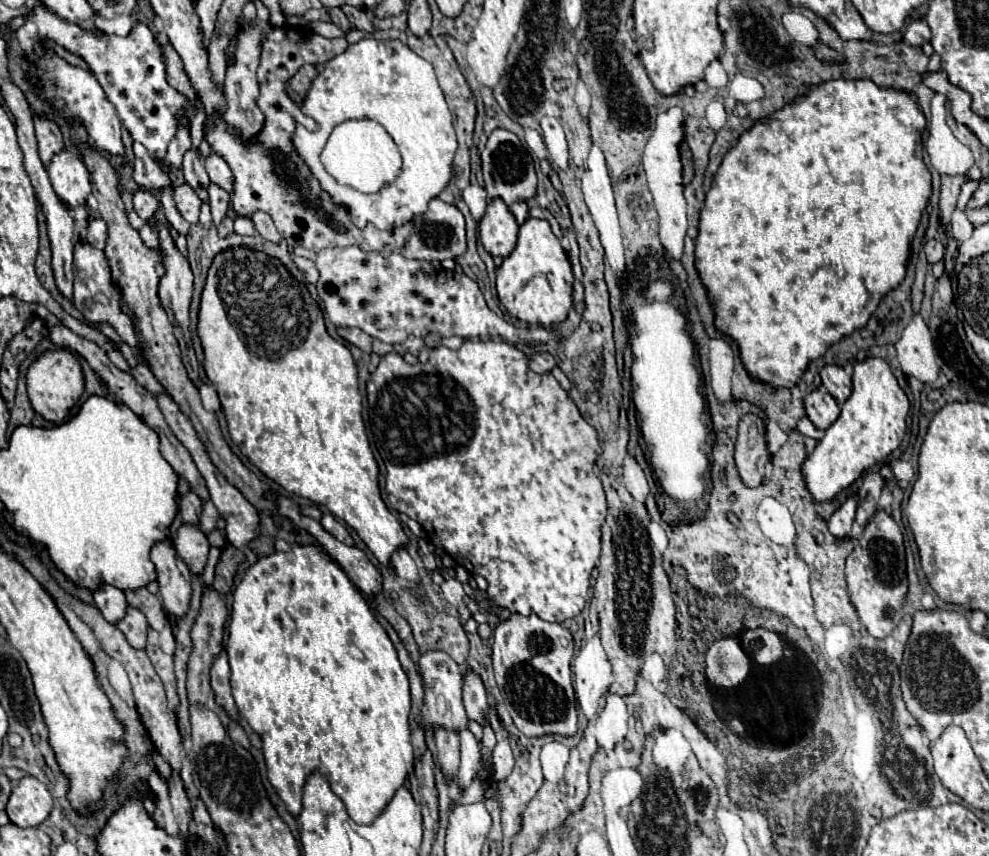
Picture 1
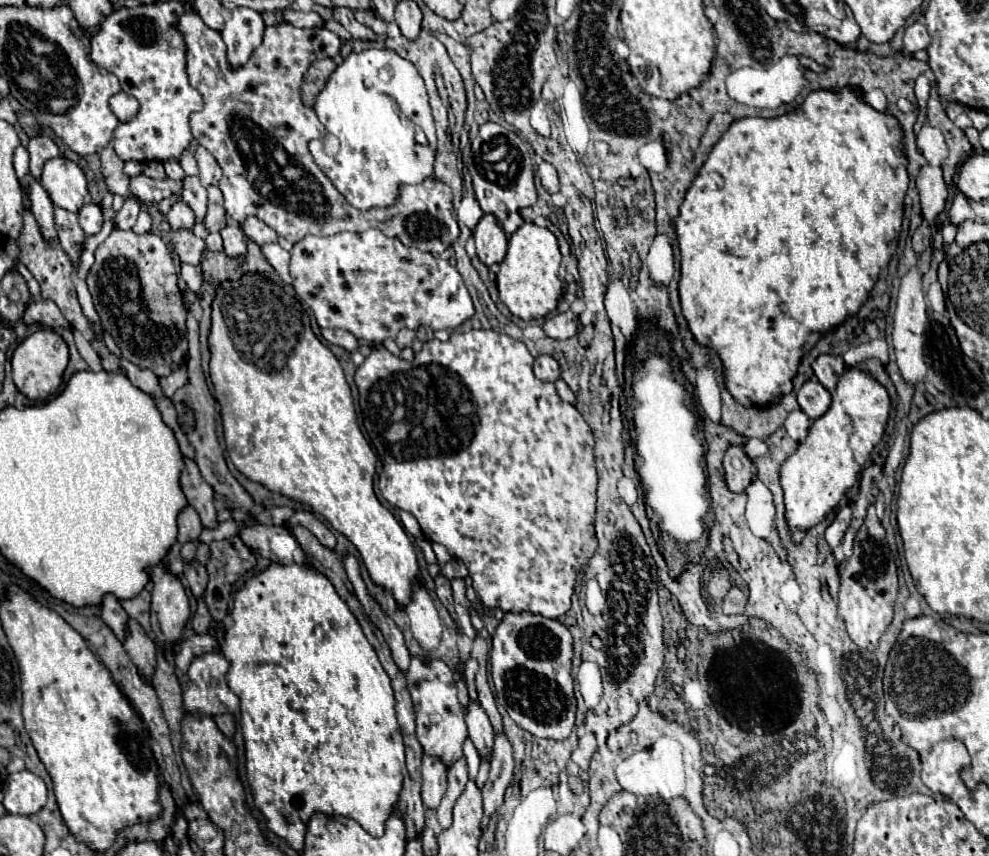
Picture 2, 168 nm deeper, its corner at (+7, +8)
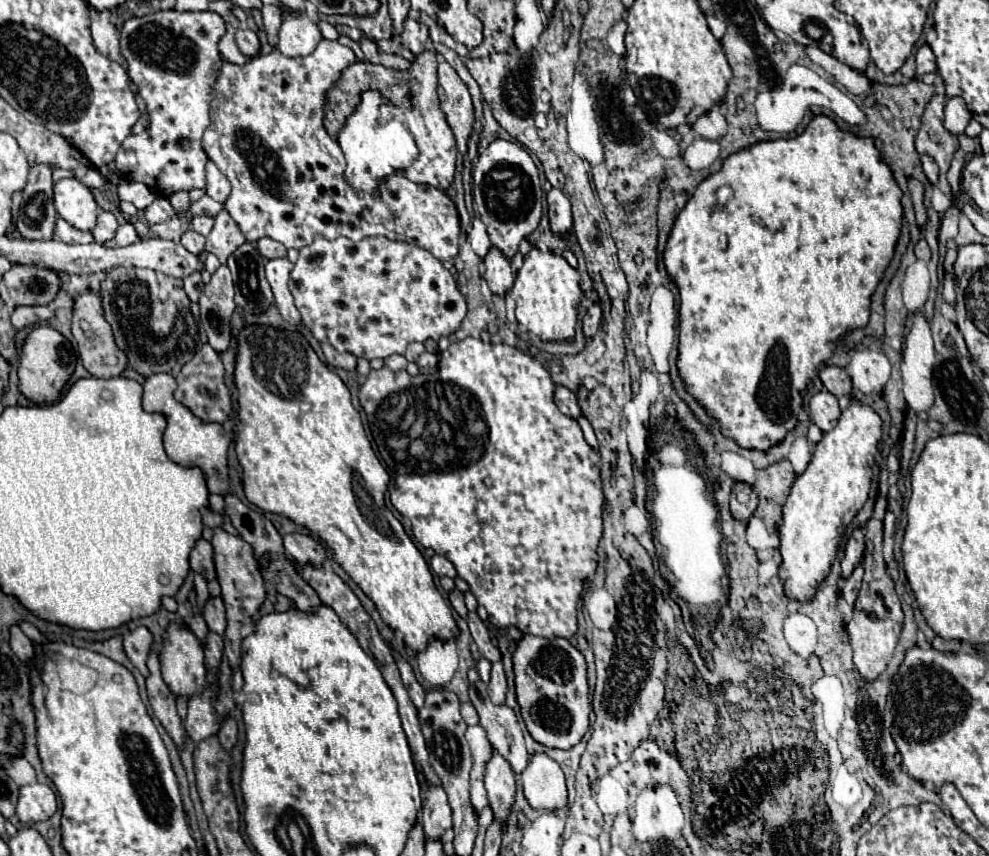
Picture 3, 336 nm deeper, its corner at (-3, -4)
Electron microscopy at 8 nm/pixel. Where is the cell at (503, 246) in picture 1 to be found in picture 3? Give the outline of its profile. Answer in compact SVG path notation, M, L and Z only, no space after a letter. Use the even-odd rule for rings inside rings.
M494 247L484 259L484 279L488 283L488 289L500 297L504 297L514 285L514 273L510 269L510 261L502 257L502 253L498 253L498 249Z

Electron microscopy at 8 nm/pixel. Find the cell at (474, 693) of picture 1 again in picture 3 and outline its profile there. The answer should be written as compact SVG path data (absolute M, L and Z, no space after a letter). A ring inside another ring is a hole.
M496 751L488 761L484 783L488 789L488 799L490 799L490 809L494 813L494 819L498 819L500 827L506 829L510 809L514 805L514 795L516 795L516 777L508 761Z

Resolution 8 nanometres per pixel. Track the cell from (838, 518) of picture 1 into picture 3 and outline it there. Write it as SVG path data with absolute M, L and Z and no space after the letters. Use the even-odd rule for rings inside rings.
M856 529L846 543L846 551L844 551L844 559L842 559L842 577L844 579L850 577L852 571L862 563L862 555L864 555L864 535L860 529Z

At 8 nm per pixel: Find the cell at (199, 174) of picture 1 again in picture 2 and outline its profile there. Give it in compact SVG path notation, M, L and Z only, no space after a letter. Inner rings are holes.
M184 177L182 179L180 197L182 197L184 203L188 203L194 209L196 221L206 217L206 187L200 185L198 177Z

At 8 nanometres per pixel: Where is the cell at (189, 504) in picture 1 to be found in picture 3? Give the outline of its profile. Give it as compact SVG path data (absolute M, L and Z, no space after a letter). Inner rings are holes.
M200 539L196 543L196 547L192 549L190 567L192 567L192 571L200 573L206 581L212 581L216 577L214 561L212 561L212 545L206 539Z

